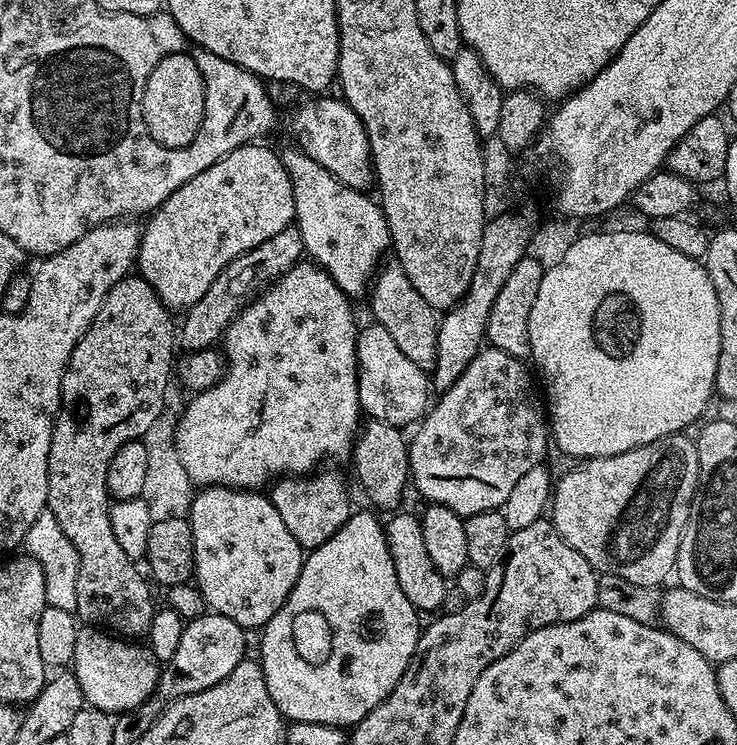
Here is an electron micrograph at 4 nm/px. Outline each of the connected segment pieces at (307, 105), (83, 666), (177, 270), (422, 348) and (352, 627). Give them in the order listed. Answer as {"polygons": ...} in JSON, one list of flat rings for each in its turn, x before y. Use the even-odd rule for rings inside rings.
{"polygons":[[[308,98,295,109,296,121,292,128,296,131,295,147,300,148,318,166,326,166,334,178,341,180,346,186,368,190,373,187,372,151,366,130,354,114,354,110,343,98,336,100,320,100,324,98]],[[84,626,77,631,71,665,89,707,115,714,151,699,162,670,149,649,134,644,137,643,94,626]],[[264,142,244,144,226,154,210,170,194,174,186,186,178,186,166,202,162,202,155,212,147,217,148,225,143,225,140,233,140,249,136,255,135,267,139,275,158,294,158,298,169,310,187,310,210,290,210,282,222,274,222,270,234,258,262,246,266,238,282,234,296,219,294,210,294,190,286,174,284,164,280,161,277,149,267,148]],[[395,262,387,264,385,263,377,271,370,284,371,319,388,331,390,338,394,338,394,342,398,342,402,354,406,354,406,358,410,358,410,362,414,362,414,366,431,370,436,365,436,351,438,350,440,326,437,309,431,308,426,302,426,298,422,298,422,294,418,294,418,290,414,290,414,282,410,282,410,278,406,278,406,270,402,270,400,264]],[[353,511,352,517,342,526,342,530,338,530,338,534,334,534,334,538,330,538,330,542,322,542,322,546,311,549,305,555,304,565,298,574,298,582,294,582,294,590,290,590,290,594,278,610,278,614,274,614,274,618,270,618,270,622,265,624,262,629,264,637,260,640,258,663,264,670,266,686,270,690,270,698,274,698,274,706,278,706,278,710,284,715,285,721,318,722,322,726,351,729,358,722,362,722,362,718,366,714,370,714,370,710,374,710,374,706,383,702,390,694,390,690,394,690,394,686,398,686,398,678,402,678,402,674,406,674,406,666,410,666,412,655,420,641,421,617,410,602,410,598,406,598,405,585,398,582,394,558,388,549,388,534,385,525,382,520,380,524,379,518,381,519,381,517,375,511,367,511]]]}

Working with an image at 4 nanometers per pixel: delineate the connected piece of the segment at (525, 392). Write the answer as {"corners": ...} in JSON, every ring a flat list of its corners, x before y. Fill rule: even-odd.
{"corners":[[491,346,481,347,479,354,470,362,470,366,466,366,466,370,462,370,458,382,454,382,454,386,443,389,439,393,440,401,437,404,435,401,428,411,424,413,418,427,415,429,417,432,410,436,408,470,411,487,413,489,416,487,425,496,425,501,428,504,441,504,450,510,454,510,454,514,465,518,474,514,500,510,506,502,506,498,513,492,514,486,517,485,518,478,521,478,531,467,539,465,544,460,544,451,547,450,548,444,550,448,550,421,546,415,546,404,542,399,541,389,538,384,538,389,536,389,536,384,532,381,532,376,528,373,527,367,529,368,529,365,519,356,511,356]]}

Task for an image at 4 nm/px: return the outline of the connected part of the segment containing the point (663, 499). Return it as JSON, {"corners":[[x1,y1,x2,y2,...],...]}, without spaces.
{"corners":[[688,434,660,440,613,456,583,461,581,468,557,479,551,493,550,519,562,538,597,573,626,578,655,588,673,575,688,511,696,496,700,467,695,439]]}

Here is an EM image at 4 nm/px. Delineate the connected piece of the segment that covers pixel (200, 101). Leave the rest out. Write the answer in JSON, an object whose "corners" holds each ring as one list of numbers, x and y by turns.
{"corners":[[175,52,158,62,143,87,142,116,147,132,159,145,185,148,194,140,205,117,205,84,191,53]]}

